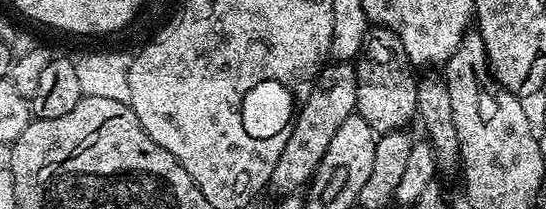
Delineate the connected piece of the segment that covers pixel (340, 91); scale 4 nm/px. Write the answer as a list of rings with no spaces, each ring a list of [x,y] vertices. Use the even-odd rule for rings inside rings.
[[[330,62],[318,73],[317,80],[310,87],[306,100],[301,101],[294,117],[294,129],[284,142],[280,160],[272,170],[269,187],[278,192],[294,192],[305,189],[314,179],[314,171],[320,166],[324,154],[331,144],[336,130],[344,123],[344,118],[355,115],[356,98],[355,65],[350,62]]]

